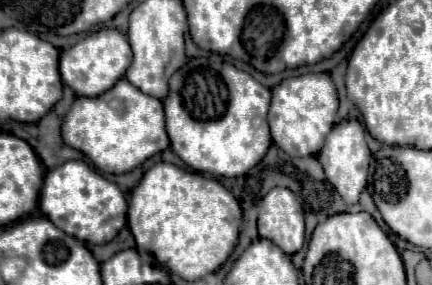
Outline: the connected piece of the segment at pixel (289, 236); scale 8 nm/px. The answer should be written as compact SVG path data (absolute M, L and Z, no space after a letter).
M274 187L264 199L258 215L258 233L276 243L286 255L304 245L304 209L286 187Z

